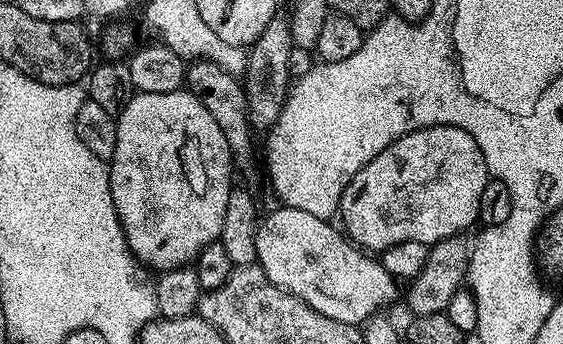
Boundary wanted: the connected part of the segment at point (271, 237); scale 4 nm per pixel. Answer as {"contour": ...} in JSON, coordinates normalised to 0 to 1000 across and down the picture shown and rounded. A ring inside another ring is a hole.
{"contour":[[[494,596],[472,640],[467,634],[456,651],[455,765],[485,834],[524,858],[561,910],[639,945],[652,922],[686,898],[705,858],[709,866],[710,823],[670,750],[631,715],[593,654],[568,631],[554,631],[554,619],[540,619],[540,608]]]}

